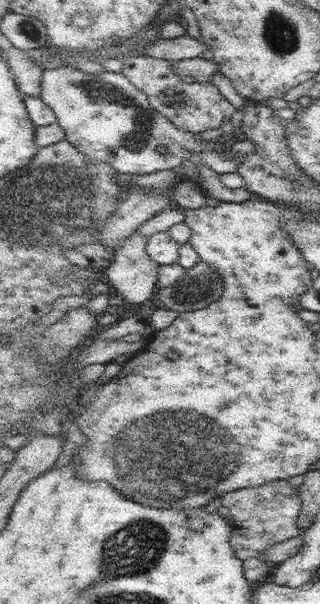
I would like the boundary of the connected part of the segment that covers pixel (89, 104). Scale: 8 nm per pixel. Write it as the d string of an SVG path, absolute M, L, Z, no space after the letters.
M75 66L52 67L45 70L41 96L55 109L59 123L67 131L68 141L72 141L80 153L84 153L92 163L112 165L122 174L142 176L173 170L180 167L182 161L190 159L192 154L210 151L236 155L242 163L248 161L248 155L232 152L231 142L207 142L199 133L180 129L152 105L151 97L123 71L93 74Z

